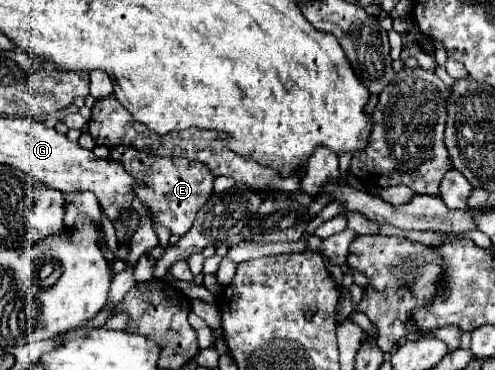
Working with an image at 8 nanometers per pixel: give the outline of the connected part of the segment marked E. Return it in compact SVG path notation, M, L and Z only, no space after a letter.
M119 144L111 148L109 160L119 162L135 180L135 194L137 198L151 208L153 220L167 226L173 234L183 236L193 220L199 208L209 200L213 192L213 172L199 160L189 160L189 158L179 158L179 156L153 156L135 150L133 146Z

